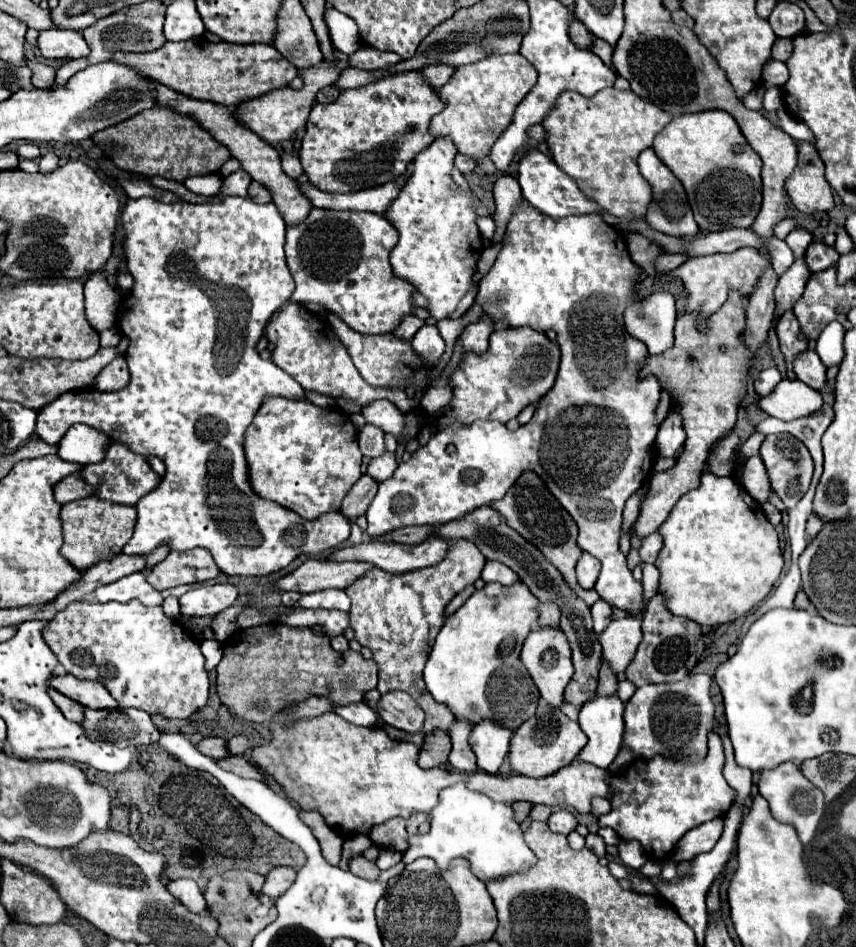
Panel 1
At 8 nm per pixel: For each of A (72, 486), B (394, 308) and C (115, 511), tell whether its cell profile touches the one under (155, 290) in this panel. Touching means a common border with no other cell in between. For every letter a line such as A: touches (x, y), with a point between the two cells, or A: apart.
A: apart
B: touches (292, 278)
C: touches (133, 528)

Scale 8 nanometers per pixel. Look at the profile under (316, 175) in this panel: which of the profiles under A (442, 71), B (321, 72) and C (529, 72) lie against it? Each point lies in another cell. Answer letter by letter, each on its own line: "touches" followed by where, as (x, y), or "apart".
A: touches (428, 82)
B: touches (309, 114)
C: touches (436, 114)

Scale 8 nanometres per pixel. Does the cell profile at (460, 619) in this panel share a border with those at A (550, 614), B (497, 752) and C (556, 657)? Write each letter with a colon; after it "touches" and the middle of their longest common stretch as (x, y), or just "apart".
A: touches (539, 614)
B: touches (494, 722)
C: touches (525, 666)

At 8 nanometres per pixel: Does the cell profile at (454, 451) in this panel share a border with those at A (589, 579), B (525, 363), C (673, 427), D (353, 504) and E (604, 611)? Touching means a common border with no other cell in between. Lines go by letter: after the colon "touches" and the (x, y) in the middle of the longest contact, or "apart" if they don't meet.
A: touches (599, 563)
B: touches (472, 423)
C: touches (655, 439)
D: touches (372, 499)
E: touches (606, 602)

